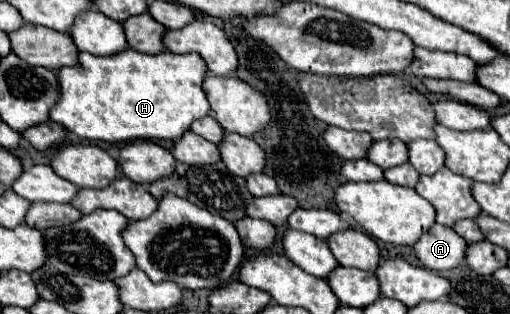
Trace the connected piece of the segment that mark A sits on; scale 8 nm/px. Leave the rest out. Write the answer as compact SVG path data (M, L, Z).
M434 224L414 244L414 252L418 260L428 270L434 270L434 272L452 270L458 264L462 264L466 258L466 248L468 248L468 242L462 240L462 236L458 236L452 228L442 224Z

